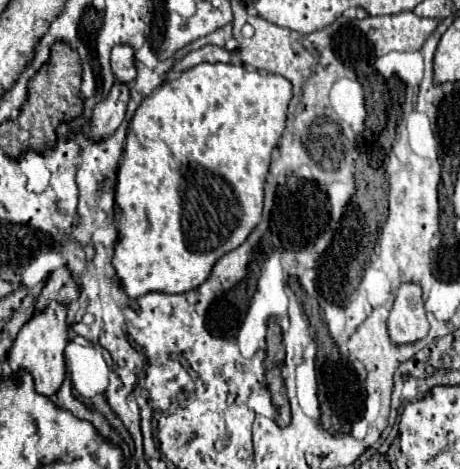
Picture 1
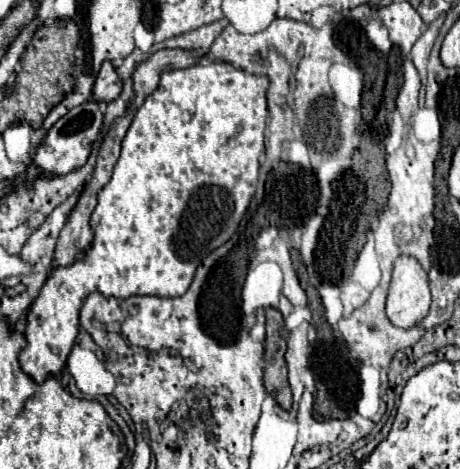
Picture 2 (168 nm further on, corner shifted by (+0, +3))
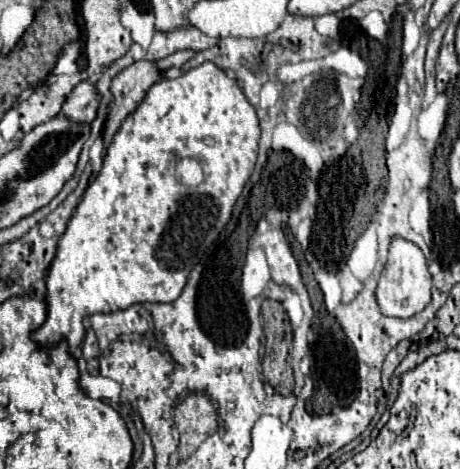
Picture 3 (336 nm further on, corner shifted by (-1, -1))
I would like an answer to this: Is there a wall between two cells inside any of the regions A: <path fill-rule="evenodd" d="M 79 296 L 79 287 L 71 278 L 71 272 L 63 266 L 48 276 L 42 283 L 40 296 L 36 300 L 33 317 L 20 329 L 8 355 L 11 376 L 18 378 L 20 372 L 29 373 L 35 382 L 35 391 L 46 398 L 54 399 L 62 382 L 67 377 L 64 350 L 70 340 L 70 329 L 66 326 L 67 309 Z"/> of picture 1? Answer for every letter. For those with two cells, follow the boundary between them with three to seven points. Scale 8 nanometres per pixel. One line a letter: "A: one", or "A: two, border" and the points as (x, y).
A: two, border (67, 308), (62, 303), (51, 301), (42, 311), (34, 314)

